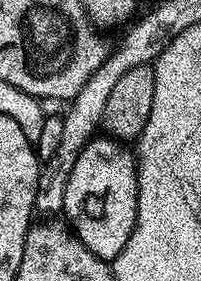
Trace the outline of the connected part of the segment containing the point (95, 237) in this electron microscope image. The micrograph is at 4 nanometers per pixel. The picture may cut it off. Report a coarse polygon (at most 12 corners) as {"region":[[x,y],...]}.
{"region":[[110,137],[81,149],[62,214],[114,261],[137,221],[136,156]]}

